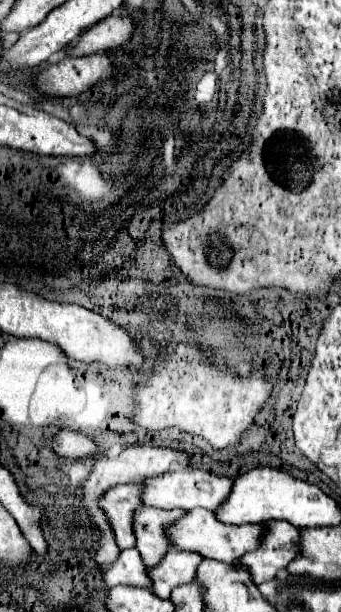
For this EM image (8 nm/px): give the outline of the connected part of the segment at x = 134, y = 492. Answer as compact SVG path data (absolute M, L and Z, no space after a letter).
M140 483L116 485L108 489L108 493L102 497L100 507L110 517L118 547L136 545L136 537L132 535L132 515L136 513L136 507L142 507L142 505L144 503L140 503Z

